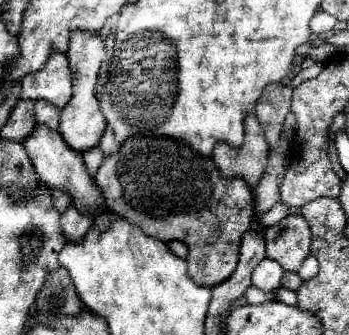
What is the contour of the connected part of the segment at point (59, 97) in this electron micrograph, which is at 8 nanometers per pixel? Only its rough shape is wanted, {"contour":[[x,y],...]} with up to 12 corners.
{"contour":[[52,54],[22,80],[24,100],[62,110],[72,96],[66,54]]}

